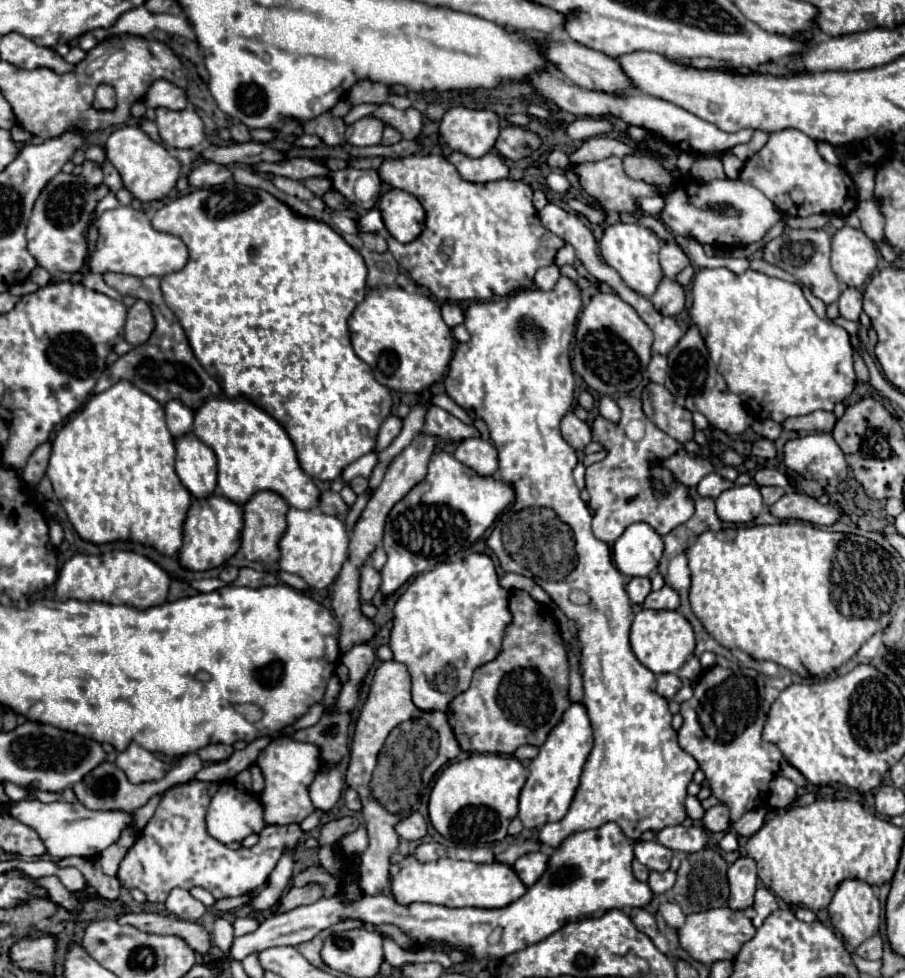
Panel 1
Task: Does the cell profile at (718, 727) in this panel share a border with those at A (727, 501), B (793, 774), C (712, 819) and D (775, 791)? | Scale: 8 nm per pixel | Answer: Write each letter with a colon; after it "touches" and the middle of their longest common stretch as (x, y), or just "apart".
A: apart
B: touches (779, 764)
C: touches (729, 810)
D: touches (768, 788)

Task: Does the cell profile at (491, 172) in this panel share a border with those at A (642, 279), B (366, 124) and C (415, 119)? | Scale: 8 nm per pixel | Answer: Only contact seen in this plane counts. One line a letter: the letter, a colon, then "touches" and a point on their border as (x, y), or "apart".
A: apart
B: apart
C: apart

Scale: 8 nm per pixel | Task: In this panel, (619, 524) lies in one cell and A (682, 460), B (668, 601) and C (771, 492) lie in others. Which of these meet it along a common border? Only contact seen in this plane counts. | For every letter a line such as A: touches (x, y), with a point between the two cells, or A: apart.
A: touches (672, 472)
B: apart
C: apart

